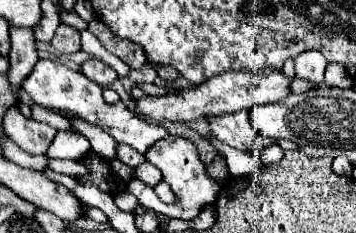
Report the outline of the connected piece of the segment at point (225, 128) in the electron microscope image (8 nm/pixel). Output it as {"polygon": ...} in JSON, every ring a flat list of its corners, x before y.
{"polygon":[[250,109,232,113,226,117,214,117,214,119,208,119,208,123,212,127,212,135,218,141,234,149,250,151,258,155,266,143,260,145,260,133,256,131,256,127,252,127,252,115,248,115,248,111]]}

